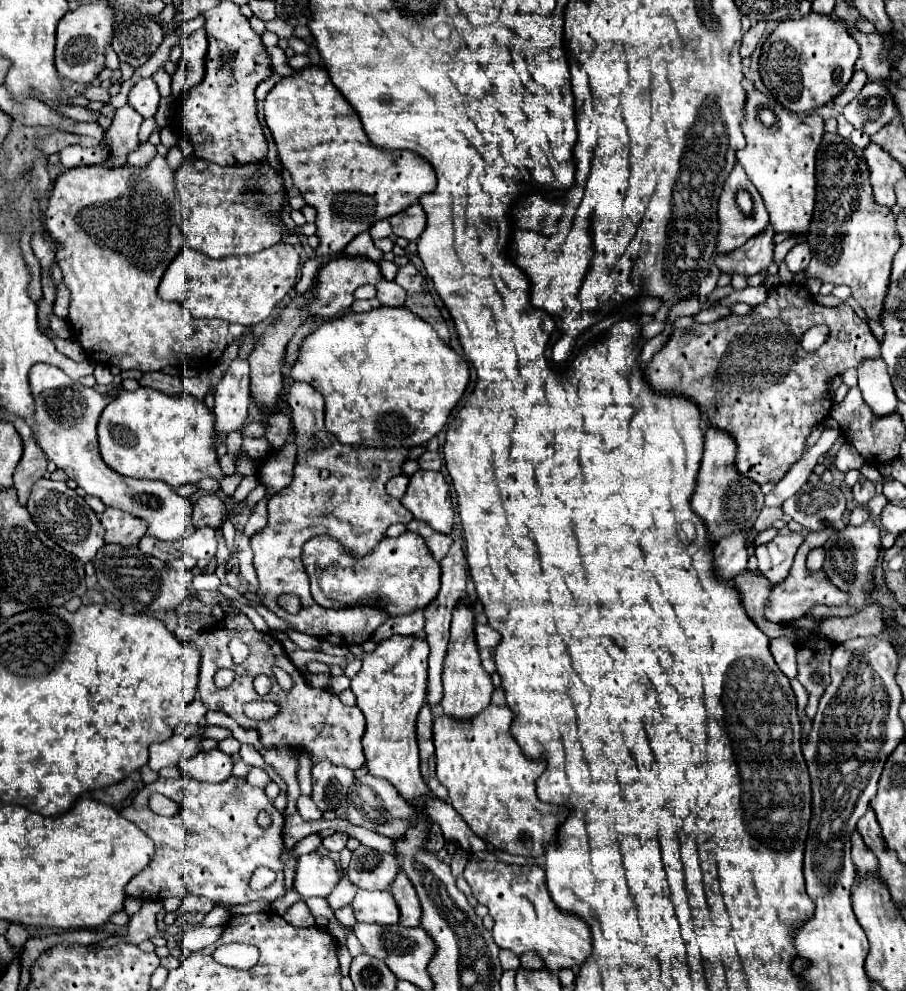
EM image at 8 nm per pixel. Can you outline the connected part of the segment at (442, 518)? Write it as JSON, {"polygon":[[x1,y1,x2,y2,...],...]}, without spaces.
{"polygon":[[417,471,409,477,407,493,401,503,415,519,425,521,437,533,449,535,453,529,453,505,449,485,439,471]]}

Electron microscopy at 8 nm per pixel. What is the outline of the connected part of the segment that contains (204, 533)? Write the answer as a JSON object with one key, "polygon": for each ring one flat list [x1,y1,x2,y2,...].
{"polygon":[[197,529,189,541,185,541,183,551,189,553,193,559,211,559,215,557,217,551,217,541,215,541,215,529]]}

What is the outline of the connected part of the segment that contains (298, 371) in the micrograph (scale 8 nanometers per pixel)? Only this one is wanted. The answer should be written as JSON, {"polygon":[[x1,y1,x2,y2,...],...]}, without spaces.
{"polygon":[[379,307,375,311,369,313,349,313,343,315,339,319,321,323,311,335,307,335,299,347,299,359,295,363,295,367,291,369,291,377,293,379,303,379,311,385,317,387,317,391,325,397,325,425,329,429,329,433,333,433,341,443,345,445,371,445,371,447,417,447,417,445,425,445,431,437,435,437,447,423,453,407,459,403,459,399,465,393,465,387,469,383,469,367,467,361,457,355,449,345,445,345,437,333,433,331,433,327,429,323,425,323,423,319,419,319,417,315,413,315,411,311,403,309,403,307]]}

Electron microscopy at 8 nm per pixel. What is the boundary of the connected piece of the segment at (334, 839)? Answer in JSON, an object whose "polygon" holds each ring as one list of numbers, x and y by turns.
{"polygon":[[333,833,333,835,327,835,325,839,323,839,323,847,327,849,327,851,343,851,345,849,345,845,347,845,347,835,345,833]]}

